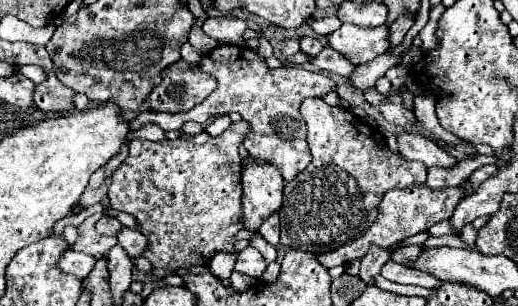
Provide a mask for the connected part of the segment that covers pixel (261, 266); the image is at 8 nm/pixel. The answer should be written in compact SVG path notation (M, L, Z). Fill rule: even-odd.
M246 247L246 249L242 249L242 251L236 255L236 265L234 265L234 269L236 269L238 273L242 273L242 275L248 275L248 277L252 277L252 279L258 279L258 277L264 273L266 265L268 265L266 259L264 259L256 249Z

